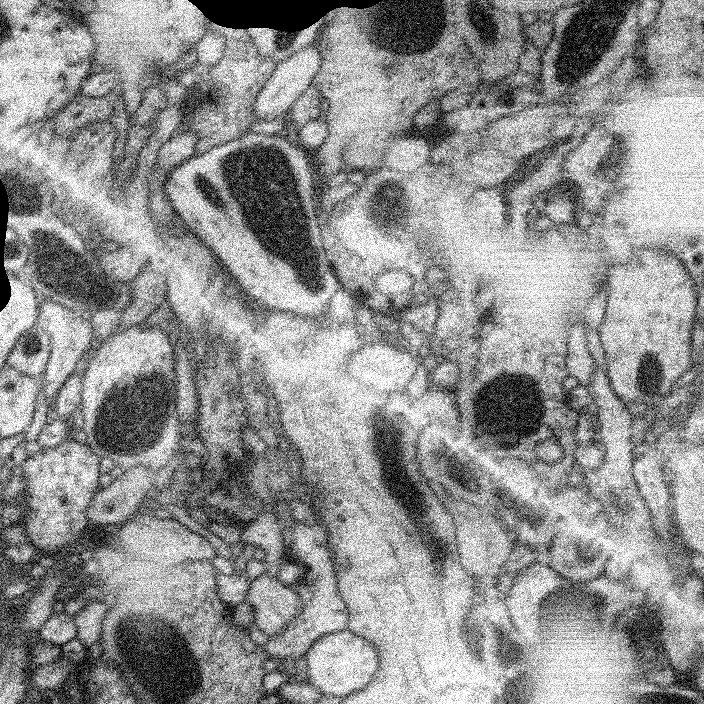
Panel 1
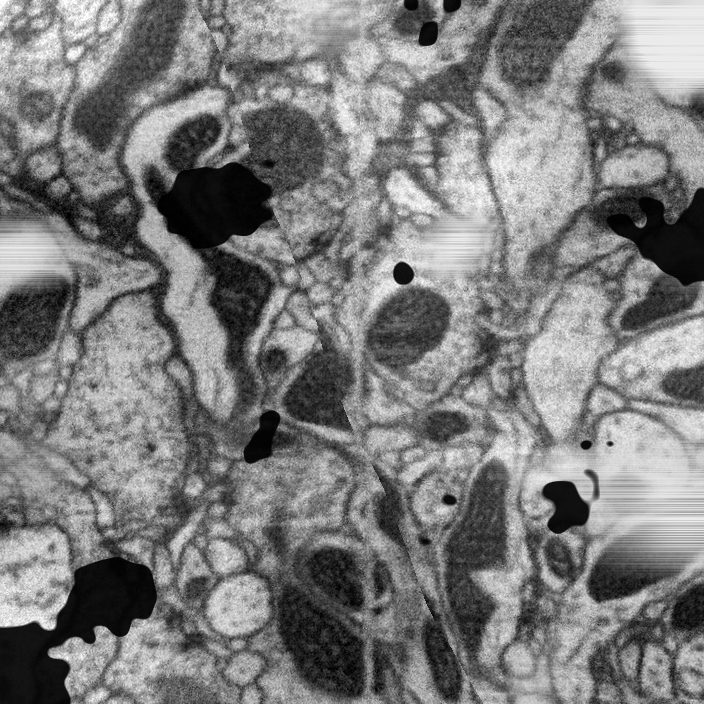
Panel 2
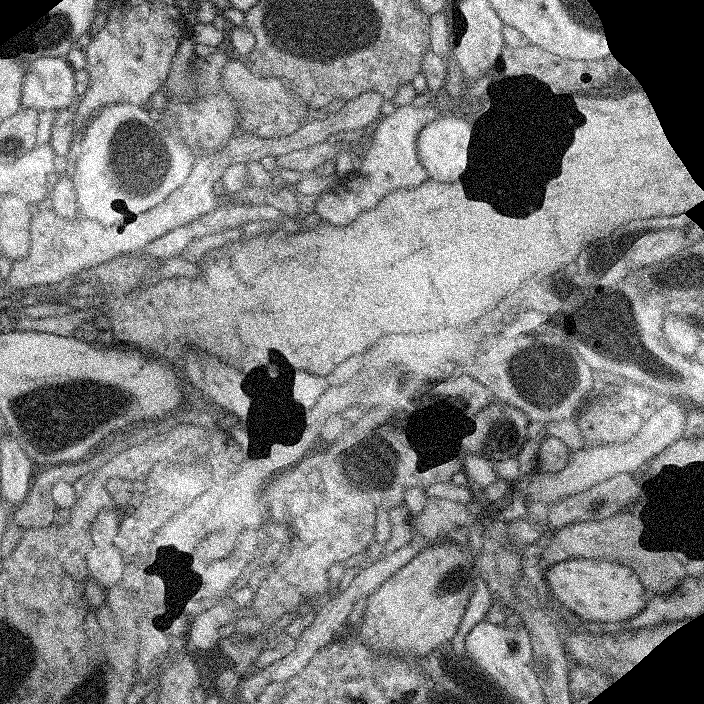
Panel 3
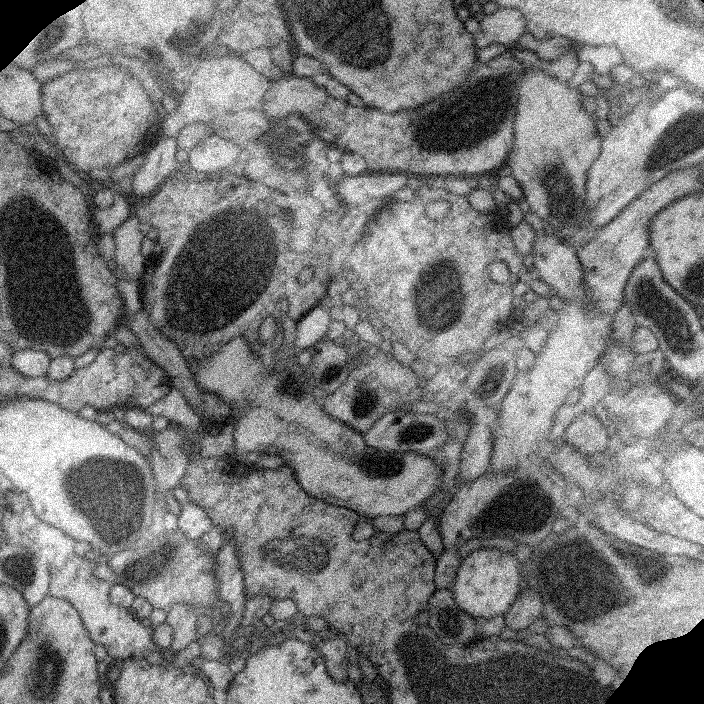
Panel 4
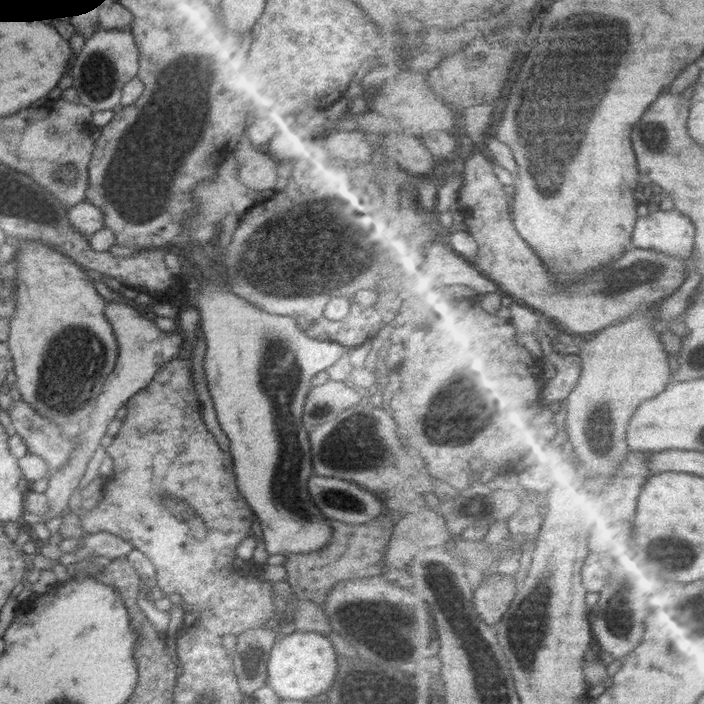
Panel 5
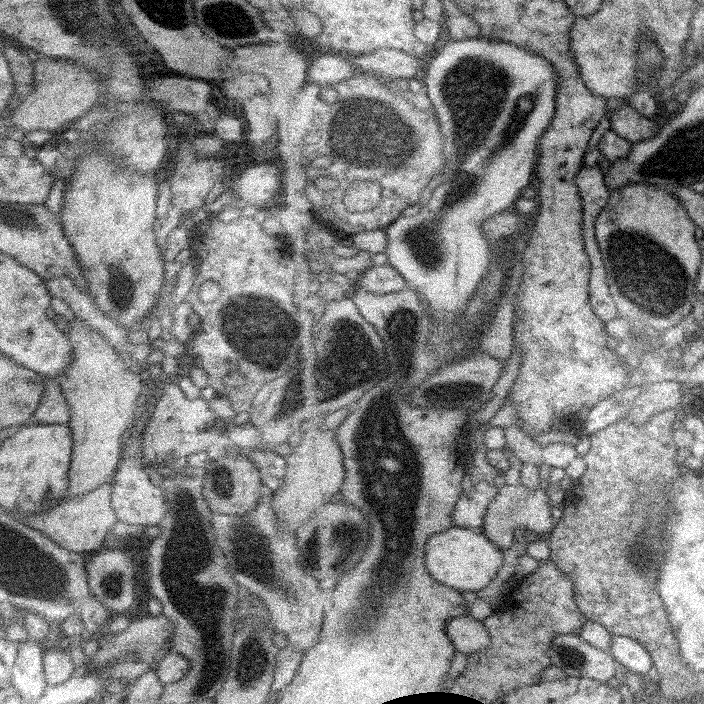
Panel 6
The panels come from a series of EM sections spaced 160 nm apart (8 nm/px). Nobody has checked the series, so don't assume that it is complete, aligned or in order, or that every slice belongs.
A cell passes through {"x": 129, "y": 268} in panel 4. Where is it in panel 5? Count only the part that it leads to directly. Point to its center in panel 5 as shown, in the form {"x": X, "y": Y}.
{"x": 256, "y": 170}

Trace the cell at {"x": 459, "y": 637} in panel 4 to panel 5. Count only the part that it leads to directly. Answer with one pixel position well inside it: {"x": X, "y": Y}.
{"x": 251, "y": 648}

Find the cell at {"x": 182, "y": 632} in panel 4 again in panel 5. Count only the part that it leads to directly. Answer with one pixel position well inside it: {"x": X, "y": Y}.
{"x": 142, "y": 348}

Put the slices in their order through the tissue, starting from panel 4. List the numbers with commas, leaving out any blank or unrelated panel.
4, 5, 2, 6, 1, 3

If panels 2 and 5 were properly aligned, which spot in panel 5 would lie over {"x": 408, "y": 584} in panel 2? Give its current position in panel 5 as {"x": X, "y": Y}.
{"x": 460, "y": 635}

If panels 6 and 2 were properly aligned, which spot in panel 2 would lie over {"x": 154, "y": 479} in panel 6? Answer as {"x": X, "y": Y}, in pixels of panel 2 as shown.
{"x": 519, "y": 470}

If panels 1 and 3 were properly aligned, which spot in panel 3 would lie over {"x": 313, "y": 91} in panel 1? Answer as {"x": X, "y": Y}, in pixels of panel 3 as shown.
{"x": 29, "y": 520}

